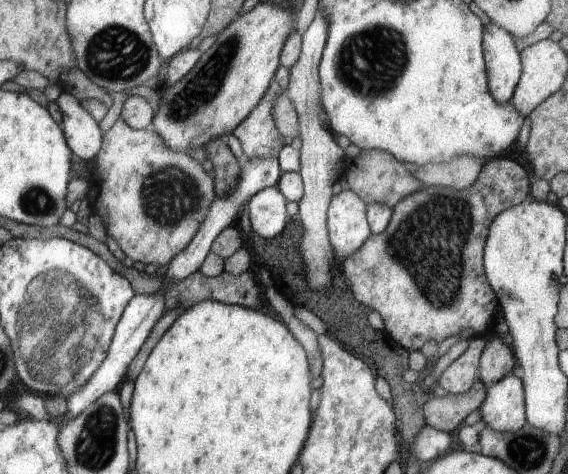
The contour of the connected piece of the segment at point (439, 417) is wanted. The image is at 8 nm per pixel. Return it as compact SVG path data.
M477 378L467 393L431 396L423 407L425 421L432 428L452 432L472 411L479 408L487 398L485 384Z

